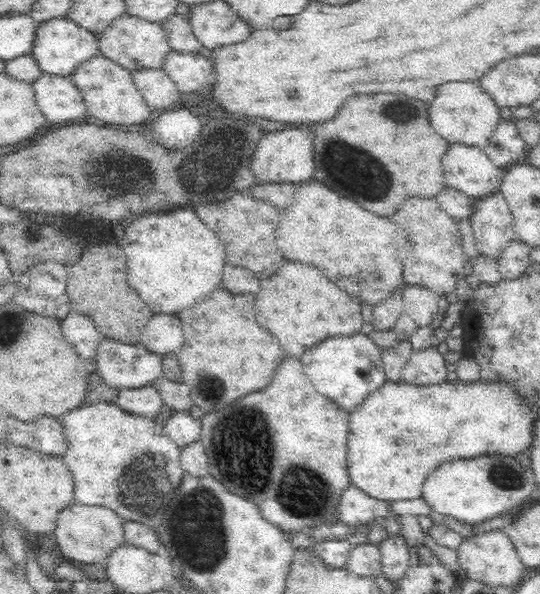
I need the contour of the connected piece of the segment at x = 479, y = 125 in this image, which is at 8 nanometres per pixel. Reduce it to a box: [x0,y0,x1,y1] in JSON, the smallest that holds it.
[430,83,502,148]

